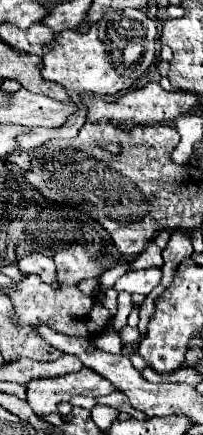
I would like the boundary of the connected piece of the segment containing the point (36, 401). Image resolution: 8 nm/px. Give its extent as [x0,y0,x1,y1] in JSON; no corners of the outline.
[27,368,113,414]

